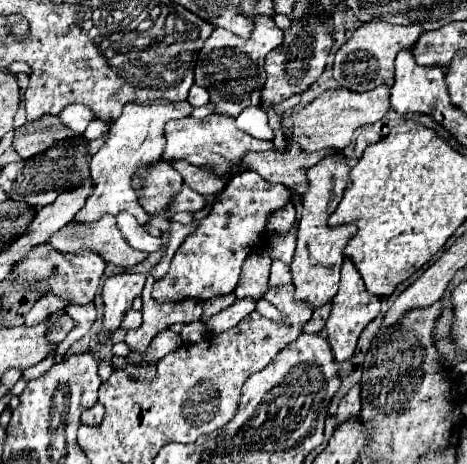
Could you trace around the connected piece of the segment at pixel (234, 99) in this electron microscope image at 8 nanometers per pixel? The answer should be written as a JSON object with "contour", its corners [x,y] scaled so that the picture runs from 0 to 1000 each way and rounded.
{"contour":[[[548,34],[544,69],[531,86],[463,60],[428,108],[415,177],[450,198],[450,220],[463,246],[510,250],[531,228],[557,224],[557,190],[565,190],[565,125],[608,86],[608,69],[578,34]]]}

